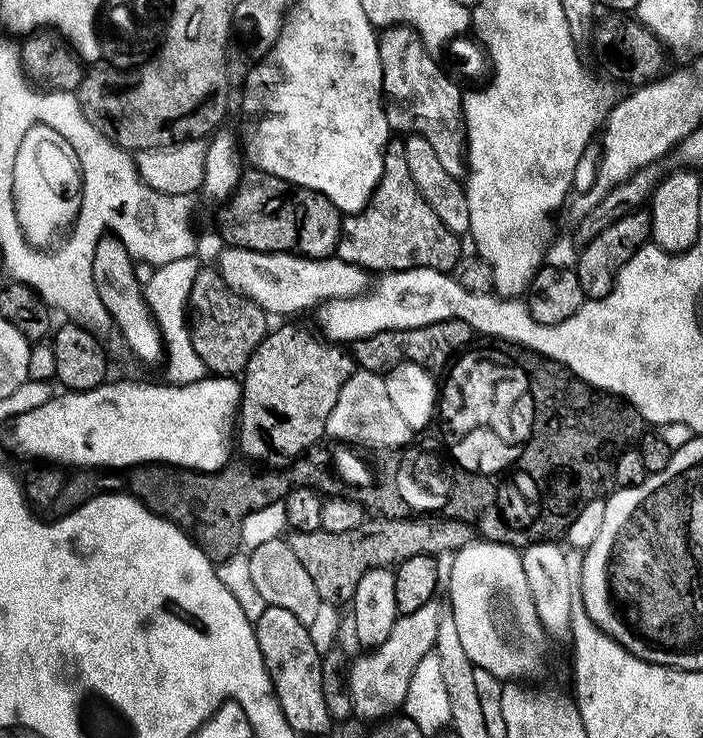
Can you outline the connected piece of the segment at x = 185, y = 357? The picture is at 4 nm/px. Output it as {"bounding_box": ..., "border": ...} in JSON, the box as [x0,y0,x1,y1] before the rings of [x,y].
{"bounding_box":[143,256,206,385],"border":[[[196,256],[178,258],[174,262],[166,262],[151,269],[152,277],[143,281],[143,296],[152,312],[163,340],[163,351],[168,360],[167,379],[171,383],[182,385],[205,379],[206,369],[202,358],[194,350],[194,342],[190,331],[190,309],[188,299],[194,286],[194,278],[200,273],[202,264]]]}

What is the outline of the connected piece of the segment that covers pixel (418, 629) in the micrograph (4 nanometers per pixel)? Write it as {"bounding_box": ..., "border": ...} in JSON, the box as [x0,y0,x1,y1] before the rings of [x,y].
{"bounding_box":[348,599,442,722],"border":[[[439,599],[426,602],[426,606],[414,610],[414,614],[397,615],[390,638],[376,648],[365,651],[351,661],[348,669],[348,689],[352,699],[352,711],[365,722],[380,722],[399,713],[404,706],[410,680],[418,670],[422,658],[431,653],[438,635],[438,624],[442,613]]]}

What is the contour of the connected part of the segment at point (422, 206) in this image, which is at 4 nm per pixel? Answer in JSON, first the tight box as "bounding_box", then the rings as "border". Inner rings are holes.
{"bounding_box":[334,138,462,274],"border":[[[392,138],[384,149],[384,173],[380,175],[378,186],[373,190],[367,206],[361,212],[353,212],[341,219],[340,237],[334,256],[369,274],[405,272],[411,268],[450,274],[454,266],[458,266],[462,255],[460,240],[457,233],[442,226],[442,218],[430,210],[430,202],[426,202],[418,186],[414,186],[410,166],[406,166],[404,140]]]}

